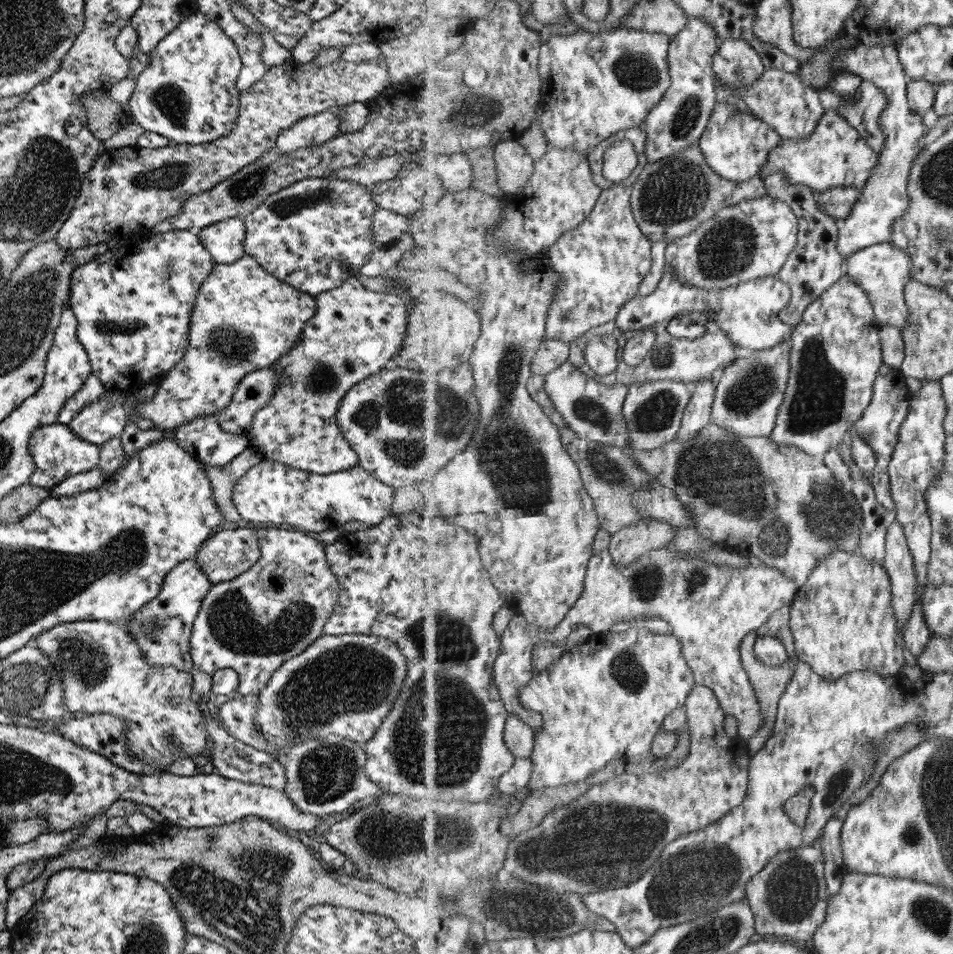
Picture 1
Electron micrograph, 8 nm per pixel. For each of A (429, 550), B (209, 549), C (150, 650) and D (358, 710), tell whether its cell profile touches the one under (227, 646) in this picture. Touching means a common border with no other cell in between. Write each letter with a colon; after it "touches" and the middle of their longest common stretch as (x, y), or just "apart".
A: touches (337, 587)
B: touches (250, 566)
C: touches (191, 625)
D: touches (284, 661)

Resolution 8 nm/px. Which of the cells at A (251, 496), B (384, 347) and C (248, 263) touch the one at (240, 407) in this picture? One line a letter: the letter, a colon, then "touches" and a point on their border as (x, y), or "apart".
A: apart
B: touches (266, 401)
C: touches (238, 382)

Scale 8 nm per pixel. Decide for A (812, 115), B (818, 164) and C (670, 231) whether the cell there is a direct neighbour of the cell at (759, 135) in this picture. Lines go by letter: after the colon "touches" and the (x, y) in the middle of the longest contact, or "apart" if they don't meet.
A: touches (769, 124)
B: touches (768, 156)
C: touches (719, 173)

